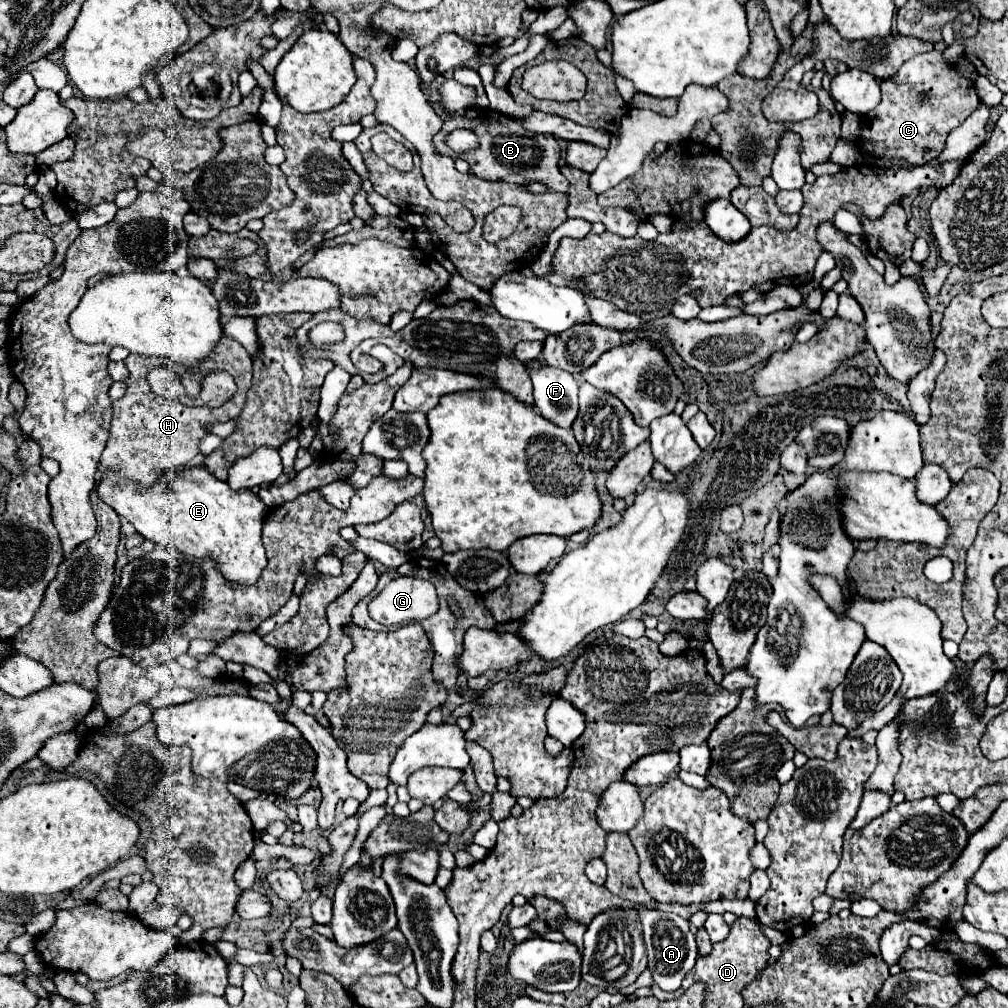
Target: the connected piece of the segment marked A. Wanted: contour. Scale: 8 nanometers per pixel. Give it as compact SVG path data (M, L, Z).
M641 909L639 921L645 931L645 947L649 955L649 971L653 975L653 983L663 991L677 991L687 971L693 969L699 951L695 943L695 935L689 931L689 921L675 913L663 913L653 909Z

